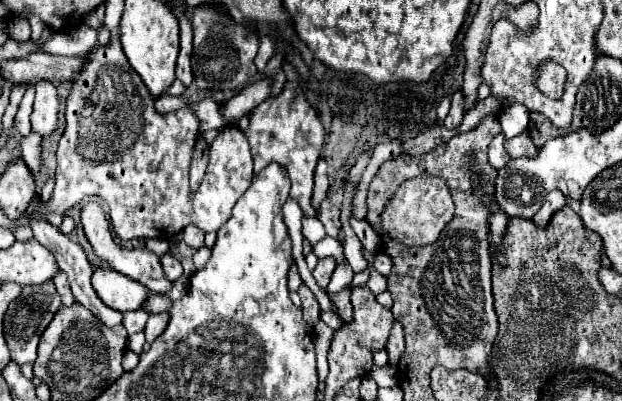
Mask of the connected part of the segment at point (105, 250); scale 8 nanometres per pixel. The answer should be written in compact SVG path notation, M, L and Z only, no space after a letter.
M86 203L82 207L82 225L84 225L84 233L88 237L88 241L92 243L94 251L96 251L96 257L110 269L142 283L144 287L148 287L150 291L154 293L166 293L170 289L170 279L166 279L164 271L162 271L162 263L160 263L160 255L154 255L152 251L148 251L146 247L142 249L124 249L120 245L114 243L112 239L112 233L110 233L110 227L108 227L108 221L106 221L106 213L102 209L100 203Z

